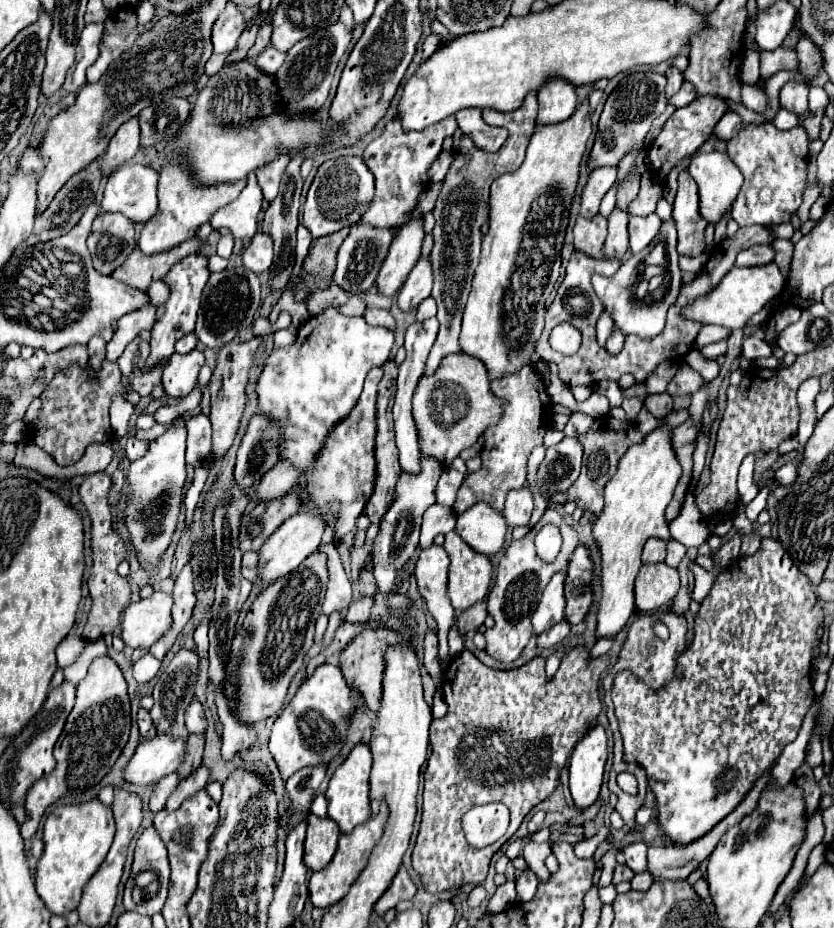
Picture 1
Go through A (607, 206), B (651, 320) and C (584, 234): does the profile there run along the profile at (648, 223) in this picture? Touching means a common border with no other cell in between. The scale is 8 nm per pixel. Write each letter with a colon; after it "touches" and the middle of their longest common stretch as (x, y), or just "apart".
A: apart
B: touches (652, 240)
C: apart

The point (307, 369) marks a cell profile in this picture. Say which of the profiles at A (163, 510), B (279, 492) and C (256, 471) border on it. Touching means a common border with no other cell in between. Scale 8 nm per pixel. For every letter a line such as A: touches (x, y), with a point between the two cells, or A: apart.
A: apart
B: touches (292, 468)
C: touches (277, 427)

